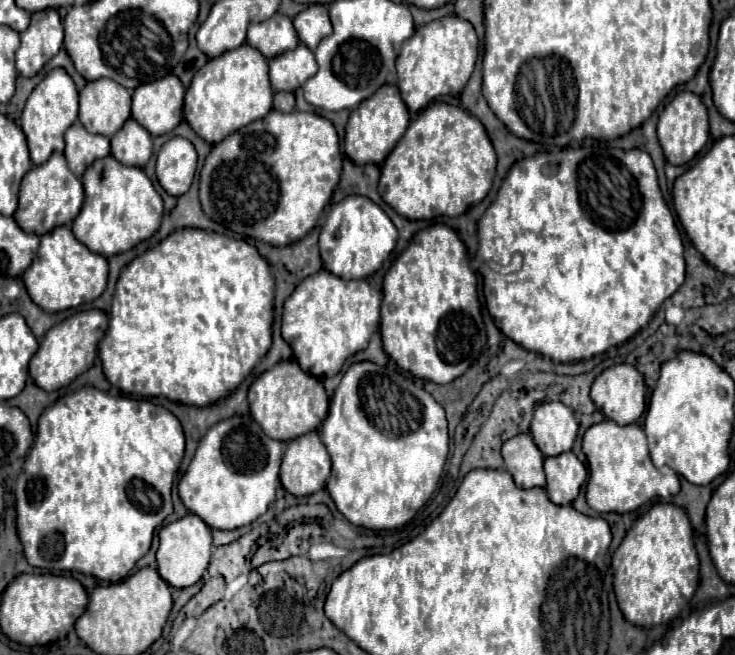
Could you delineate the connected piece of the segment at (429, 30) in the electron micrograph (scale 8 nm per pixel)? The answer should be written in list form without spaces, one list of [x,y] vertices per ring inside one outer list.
[[[443,16],[417,28],[411,40],[403,44],[397,58],[397,86],[407,108],[419,112],[439,96],[461,94],[475,66],[477,46],[479,40],[473,26],[459,16]]]

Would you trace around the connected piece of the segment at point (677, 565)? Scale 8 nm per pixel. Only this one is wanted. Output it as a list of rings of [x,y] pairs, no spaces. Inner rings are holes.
[[[673,504],[651,506],[625,534],[613,554],[611,568],[615,596],[625,620],[641,628],[673,620],[691,600],[699,582],[699,558],[685,510]]]

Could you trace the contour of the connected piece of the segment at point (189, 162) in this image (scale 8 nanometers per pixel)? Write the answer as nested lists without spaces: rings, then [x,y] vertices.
[[[181,136],[163,144],[157,154],[157,180],[171,196],[181,196],[189,190],[197,170],[197,152],[193,144]]]

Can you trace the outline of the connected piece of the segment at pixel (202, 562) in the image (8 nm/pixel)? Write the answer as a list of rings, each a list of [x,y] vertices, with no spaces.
[[[187,514],[177,522],[161,528],[159,548],[157,548],[157,570],[161,578],[171,584],[171,588],[187,588],[201,580],[209,566],[211,556],[211,528],[195,514]]]

